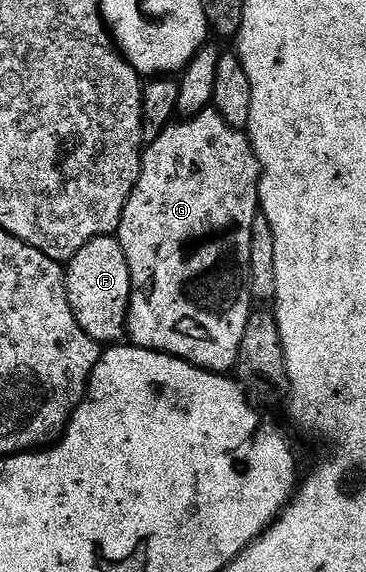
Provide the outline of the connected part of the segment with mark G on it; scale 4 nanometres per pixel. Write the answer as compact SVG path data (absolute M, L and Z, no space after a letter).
M213 109L191 115L185 121L171 123L160 137L156 137L156 141L149 143L143 150L140 181L136 181L132 189L132 197L128 197L128 205L124 205L124 213L120 217L120 225L116 232L118 244L124 249L124 257L128 257L130 304L126 314L126 335L133 346L143 347L149 351L160 351L163 355L174 355L205 371L230 373L237 368L240 341L244 341L244 329L248 325L248 317L252 310L249 262L252 223L260 213L258 183L261 179L262 170L249 138L243 132L229 127L224 117L220 117L220 113Z

